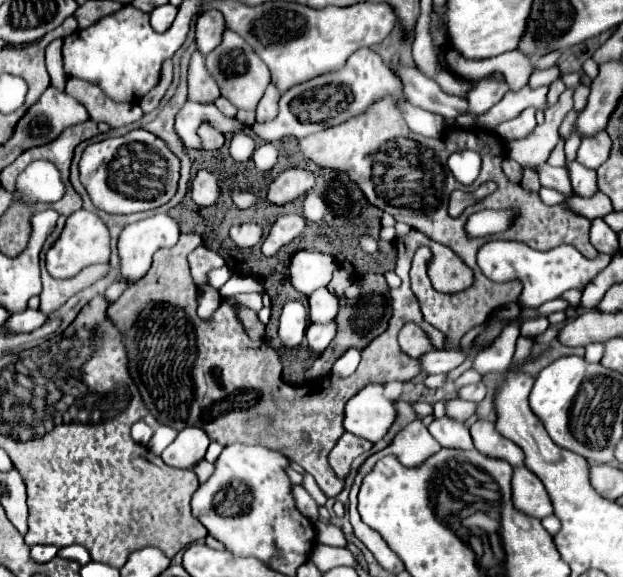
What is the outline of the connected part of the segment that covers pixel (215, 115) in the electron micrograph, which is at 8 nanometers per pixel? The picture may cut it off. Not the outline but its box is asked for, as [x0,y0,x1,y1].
[176,102,246,146]

